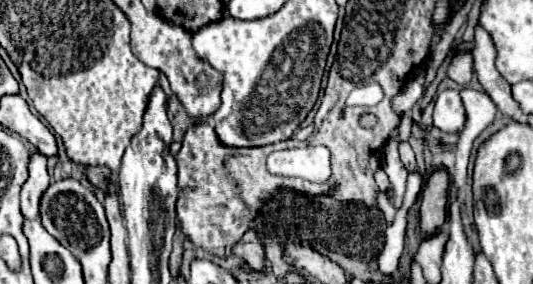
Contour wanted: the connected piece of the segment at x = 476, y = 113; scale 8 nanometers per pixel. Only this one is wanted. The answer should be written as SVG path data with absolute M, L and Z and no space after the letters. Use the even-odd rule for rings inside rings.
M462 89L460 95L462 95L462 103L464 103L468 119L466 119L466 127L460 133L460 141L456 147L456 161L450 167L452 185L458 189L466 185L466 167L468 167L474 139L494 121L494 115L498 111L490 95L484 91Z

